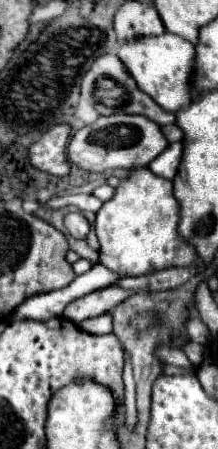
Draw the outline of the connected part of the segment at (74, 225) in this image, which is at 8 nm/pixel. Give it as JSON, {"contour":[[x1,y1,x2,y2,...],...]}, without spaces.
{"contour":[[66,213,66,229,70,231,72,237,84,239,88,235,90,223,86,221,86,217,82,213]]}

